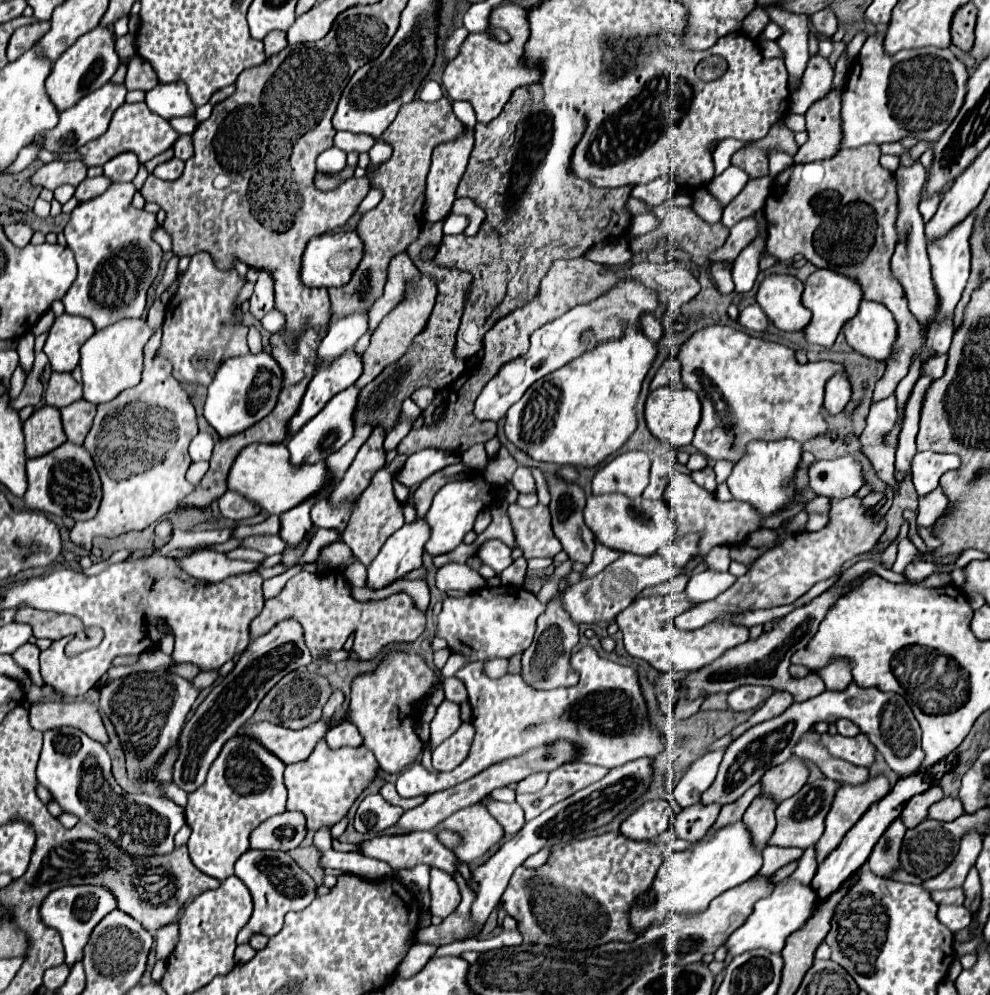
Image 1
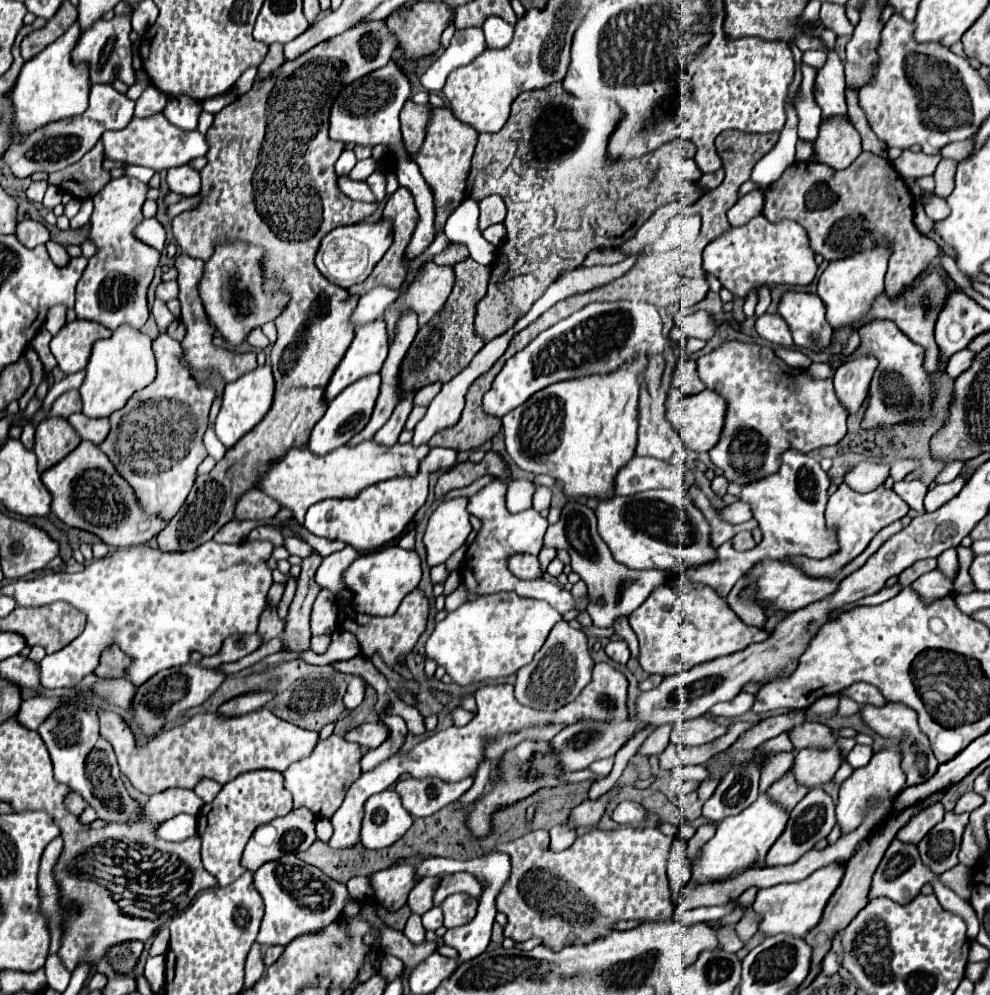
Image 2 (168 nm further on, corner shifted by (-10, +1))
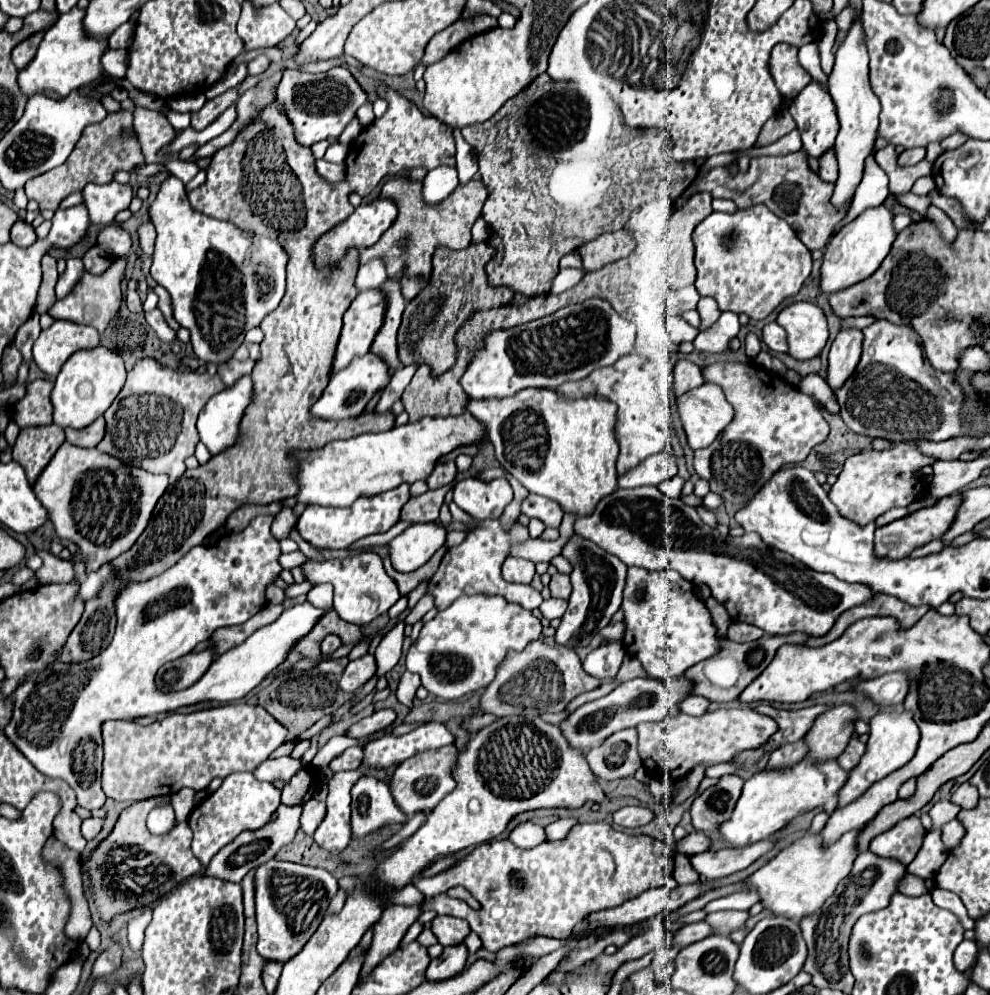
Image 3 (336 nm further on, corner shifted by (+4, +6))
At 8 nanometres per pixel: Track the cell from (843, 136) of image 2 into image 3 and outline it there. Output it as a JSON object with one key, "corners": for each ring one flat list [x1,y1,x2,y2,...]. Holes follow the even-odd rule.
{"corners":[[831,149,831,151,827,151,827,153,819,159,819,165,821,165,819,177,821,177,823,181,835,183,835,181,837,181,837,159,835,159,833,149]]}

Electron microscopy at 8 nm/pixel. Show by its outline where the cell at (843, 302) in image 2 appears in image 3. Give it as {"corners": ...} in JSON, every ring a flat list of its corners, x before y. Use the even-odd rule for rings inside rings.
{"corners":[[883,203,879,207,865,209,855,221,847,223,827,245,821,265,821,291,835,293,845,287,851,287,877,271,881,261,887,257,893,241,897,239,897,231,893,227,895,213]]}

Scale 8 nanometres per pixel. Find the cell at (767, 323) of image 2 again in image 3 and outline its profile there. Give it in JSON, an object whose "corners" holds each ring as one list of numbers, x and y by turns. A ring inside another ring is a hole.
{"corners":[[767,323,763,327,763,341,771,351,787,353,787,337,785,337,785,331,777,323]]}

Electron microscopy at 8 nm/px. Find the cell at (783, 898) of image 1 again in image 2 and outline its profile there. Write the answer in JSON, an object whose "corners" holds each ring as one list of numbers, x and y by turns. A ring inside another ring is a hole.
{"corners":[[833,862,833,864,813,872,811,876,807,876,801,882,789,882,789,884,779,884,779,886,773,886,767,890,759,890,757,898,753,902,753,910,761,918,759,932,763,936,775,936,775,934,783,932,783,934,795,934,795,938,803,938,821,920,823,908,825,908,827,900,831,898,831,894,835,892,835,888,839,886,843,872,845,872,843,862]]}

